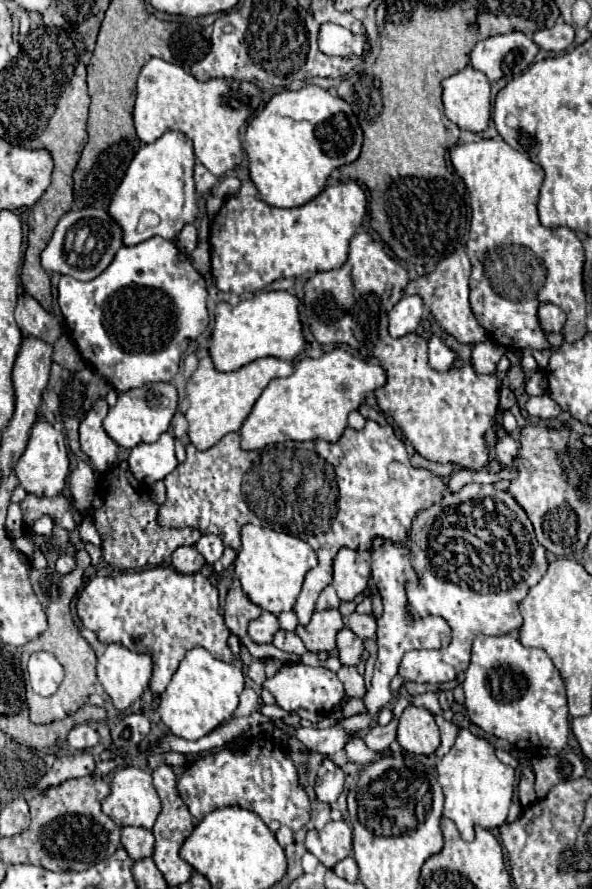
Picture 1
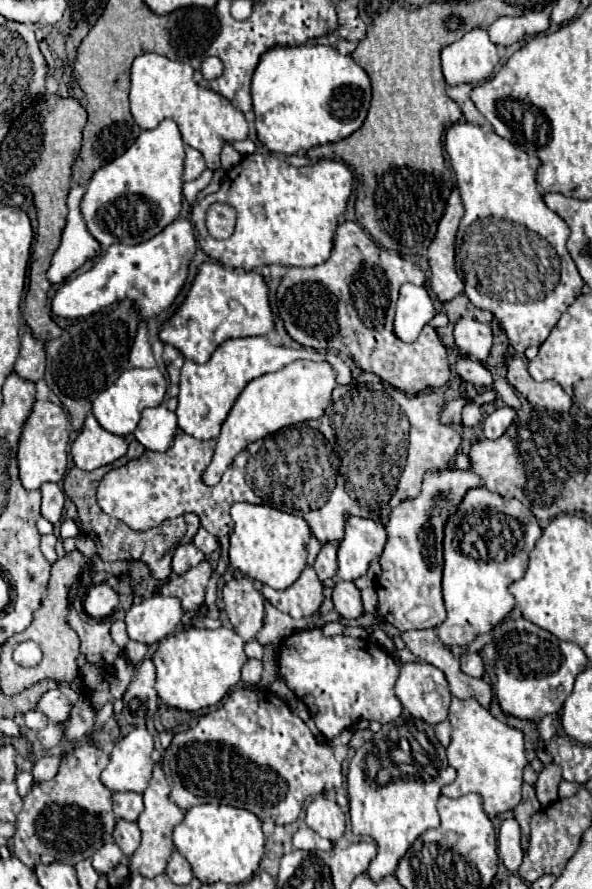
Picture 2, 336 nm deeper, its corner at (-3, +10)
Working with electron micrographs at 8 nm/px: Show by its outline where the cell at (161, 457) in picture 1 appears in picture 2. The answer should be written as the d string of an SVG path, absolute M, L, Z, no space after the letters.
M167 406L145 408L141 422L135 428L135 438L147 448L155 452L165 452L177 432L177 416Z

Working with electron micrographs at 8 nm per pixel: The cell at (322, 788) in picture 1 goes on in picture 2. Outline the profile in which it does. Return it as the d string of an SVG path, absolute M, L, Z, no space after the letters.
M321 628L295 632L281 646L279 676L309 708L317 728L327 738L335 738L343 728L361 720L363 714L375 714L375 720L385 724L395 720L403 710L393 692L399 664L371 638L351 638L345 634L323 636Z

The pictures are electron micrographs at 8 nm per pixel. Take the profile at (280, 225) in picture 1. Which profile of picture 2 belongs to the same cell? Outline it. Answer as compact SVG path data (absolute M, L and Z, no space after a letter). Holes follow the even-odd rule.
M255 152L227 172L219 192L209 194L193 206L191 220L205 254L225 267L255 270L265 264L317 266L333 250L337 218L345 210L351 190L353 176L343 162L319 160L311 166L295 168L275 154ZM215 202L231 204L237 212L235 230L227 240L211 238L205 226L205 212Z

